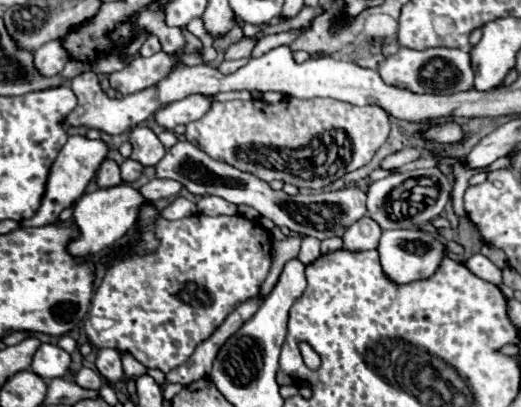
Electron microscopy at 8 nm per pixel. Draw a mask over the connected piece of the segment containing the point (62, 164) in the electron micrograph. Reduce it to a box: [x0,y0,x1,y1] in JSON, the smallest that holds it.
[22,135,108,227]

